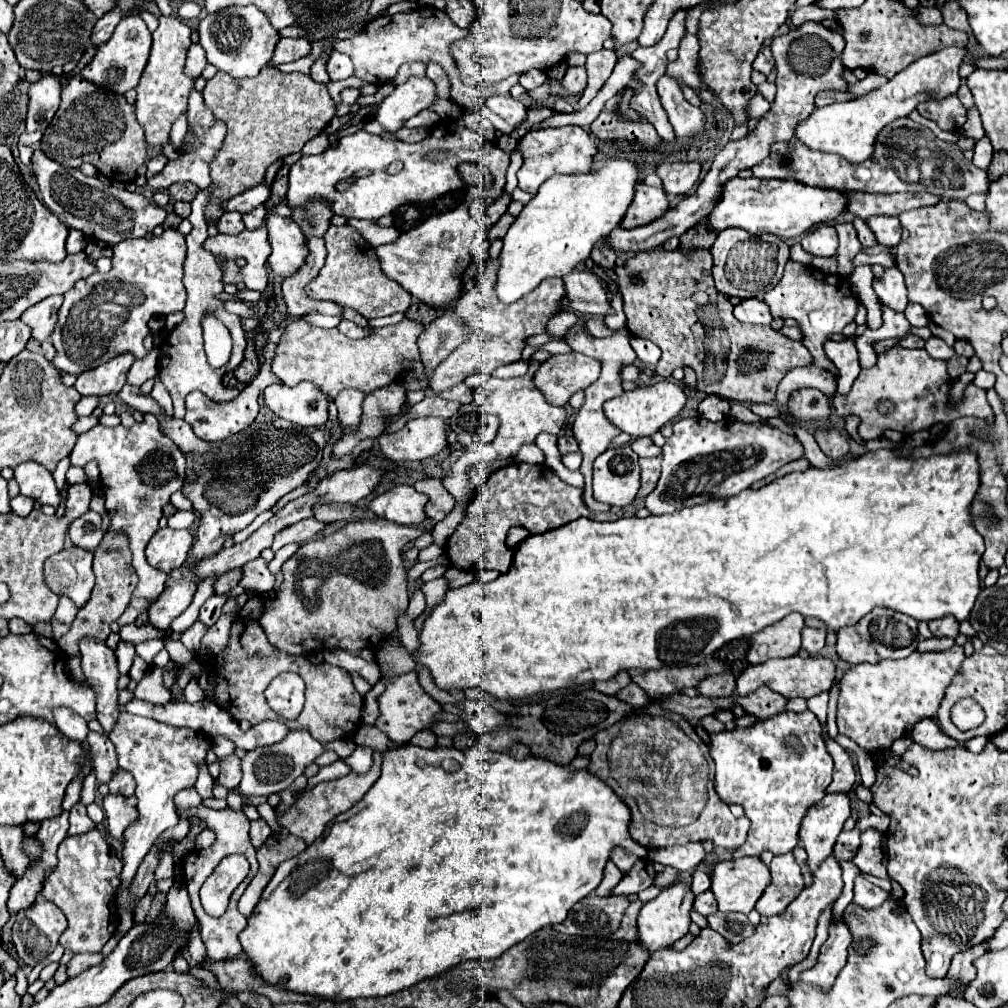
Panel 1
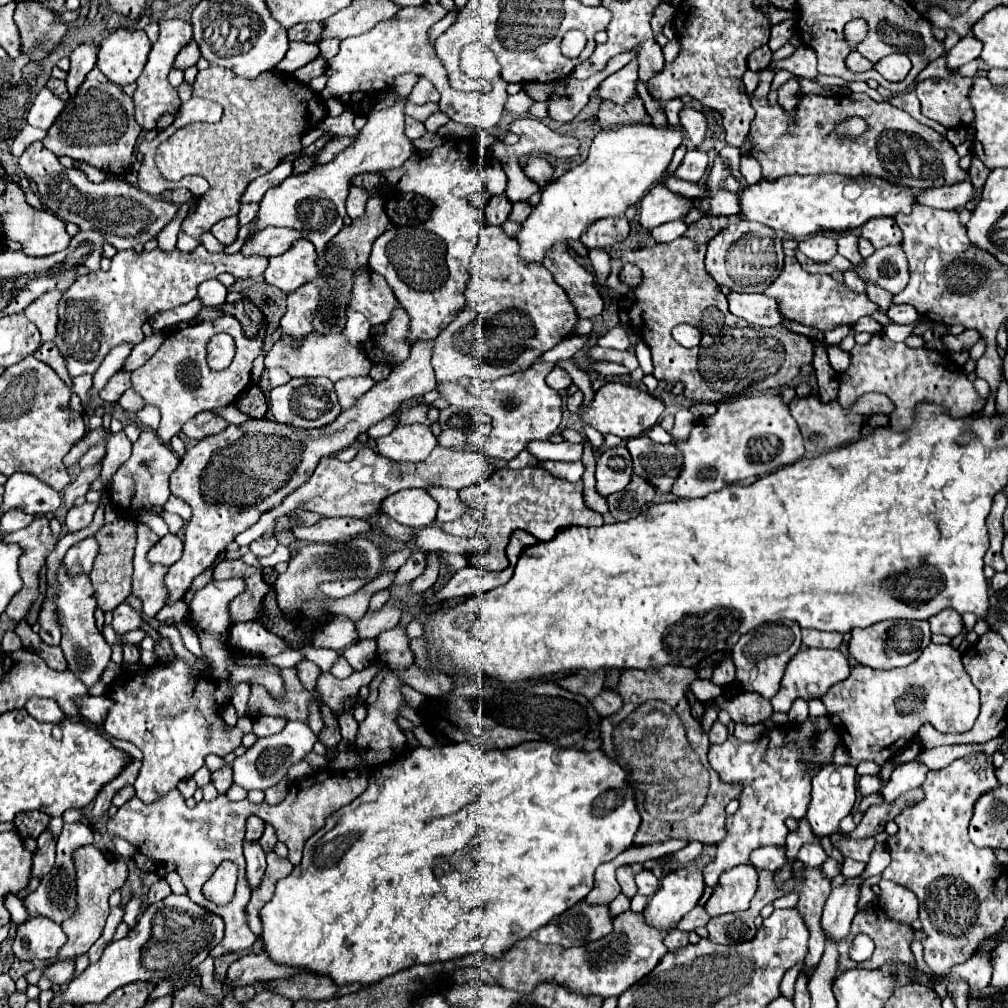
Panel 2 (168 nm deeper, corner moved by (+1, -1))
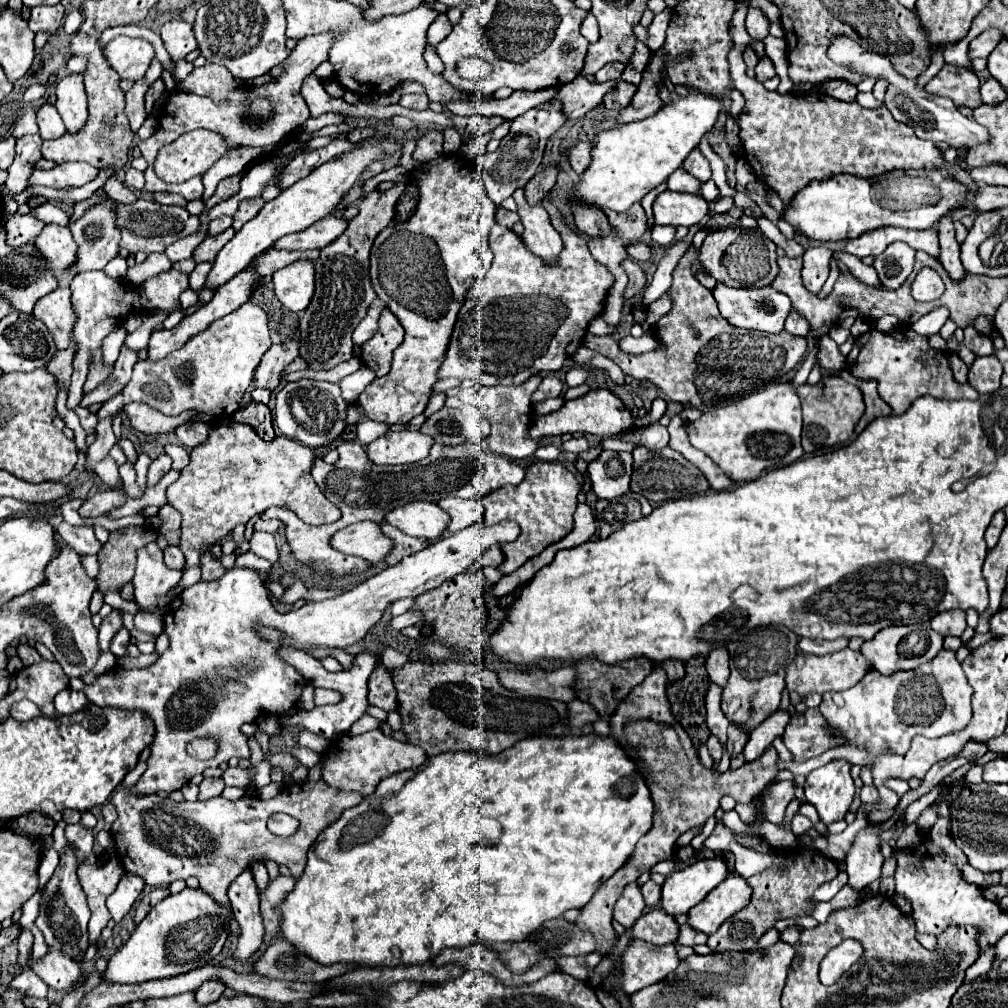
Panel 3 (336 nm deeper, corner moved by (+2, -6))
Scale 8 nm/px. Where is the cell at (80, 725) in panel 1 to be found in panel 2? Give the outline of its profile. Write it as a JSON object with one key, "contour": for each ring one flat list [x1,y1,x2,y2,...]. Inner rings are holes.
{"contour":[[33,697,25,703,25,711,43,723,57,723,65,719,65,715,61,715,61,709,57,707,57,703,53,703,53,699]]}

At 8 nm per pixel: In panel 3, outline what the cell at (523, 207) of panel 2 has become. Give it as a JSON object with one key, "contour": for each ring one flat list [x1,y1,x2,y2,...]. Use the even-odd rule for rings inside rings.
{"contour":[[546,168,546,170,538,172,526,184,526,202,532,204,532,206,542,204,544,196,552,190,554,184,556,184,556,168]]}

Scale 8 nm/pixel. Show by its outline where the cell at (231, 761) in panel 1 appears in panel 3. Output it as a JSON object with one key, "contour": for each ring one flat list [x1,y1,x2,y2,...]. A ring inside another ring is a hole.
{"contour":[[204,778,200,784,200,800,210,800,214,796,220,796,224,790,224,780,222,778]]}

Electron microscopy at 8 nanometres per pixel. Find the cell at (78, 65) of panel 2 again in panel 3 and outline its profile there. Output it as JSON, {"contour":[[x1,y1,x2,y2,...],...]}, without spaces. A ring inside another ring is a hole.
{"contour":[[82,72,64,76,56,86,56,96,58,96,56,108,58,108,58,112,66,124,66,130,70,134,78,132,88,118]]}

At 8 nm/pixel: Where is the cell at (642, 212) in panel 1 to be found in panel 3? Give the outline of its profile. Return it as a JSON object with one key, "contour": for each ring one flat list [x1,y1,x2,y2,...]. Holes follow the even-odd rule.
{"contour":[[666,190,654,200,652,210,654,224,692,226,702,222,702,218,708,214,708,202,698,194,682,194]]}

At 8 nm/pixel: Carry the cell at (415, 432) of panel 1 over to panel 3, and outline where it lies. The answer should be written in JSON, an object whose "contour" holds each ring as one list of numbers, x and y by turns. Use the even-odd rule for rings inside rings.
{"contour":[[418,430,388,432,368,444,368,458,374,464,412,464,428,456,434,440]]}

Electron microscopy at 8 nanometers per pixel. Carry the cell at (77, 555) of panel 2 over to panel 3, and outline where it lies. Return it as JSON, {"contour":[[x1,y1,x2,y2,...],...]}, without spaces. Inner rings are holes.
{"contour":[[62,522,58,526,58,534,62,536,62,540,74,548,80,556,88,556,88,554,98,554,98,550,102,548,98,538,94,536,92,526,70,526,66,522]]}

